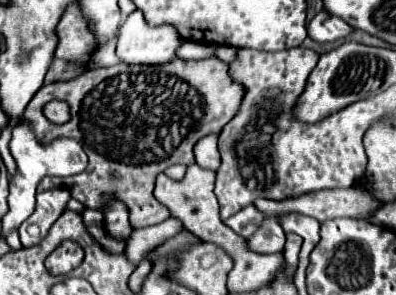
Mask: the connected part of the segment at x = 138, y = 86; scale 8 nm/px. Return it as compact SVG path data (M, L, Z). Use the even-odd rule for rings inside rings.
M205 58L205 60L173 60L163 66L131 66L131 64L115 64L107 68L85 70L81 76L55 82L43 86L27 104L23 118L31 124L31 130L39 136L39 140L53 140L59 136L75 138L83 150L89 154L89 166L81 174L69 178L45 178L39 182L39 192L47 188L67 188L71 196L83 202L87 208L103 210L107 206L107 198L119 198L129 210L131 226L143 228L153 226L169 218L169 210L161 206L153 198L153 186L157 174L161 174L167 166L173 164L193 164L193 146L205 134L219 134L219 130L233 118L239 110L243 98L243 86L231 82L227 74L227 64L219 58ZM49 100L65 100L71 106L71 120L67 124L51 124L41 116L43 104Z

